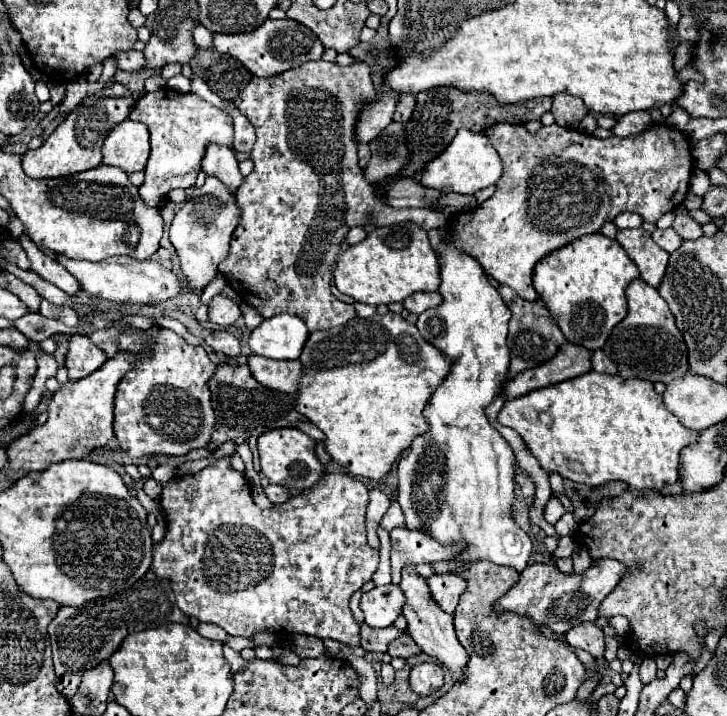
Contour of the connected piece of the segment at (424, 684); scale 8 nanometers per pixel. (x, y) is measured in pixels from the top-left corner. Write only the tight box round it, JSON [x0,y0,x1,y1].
[410,662,444,694]

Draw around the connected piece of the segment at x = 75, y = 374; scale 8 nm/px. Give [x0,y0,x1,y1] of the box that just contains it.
[66,334,106,380]

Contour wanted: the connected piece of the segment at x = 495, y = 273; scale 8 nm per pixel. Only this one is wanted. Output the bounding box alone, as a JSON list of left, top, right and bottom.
[450,124,694,302]

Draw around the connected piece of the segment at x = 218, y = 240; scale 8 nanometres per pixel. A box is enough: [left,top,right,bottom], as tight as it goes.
[170,176,238,294]

